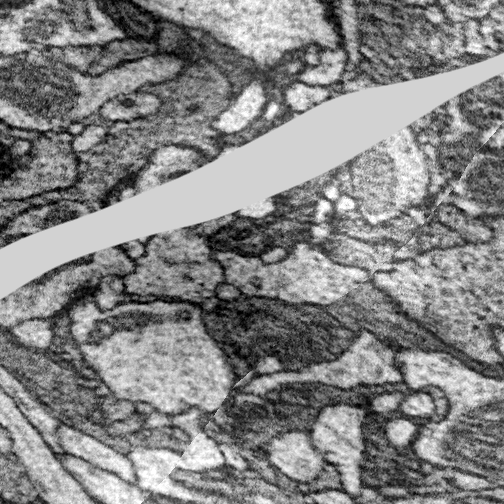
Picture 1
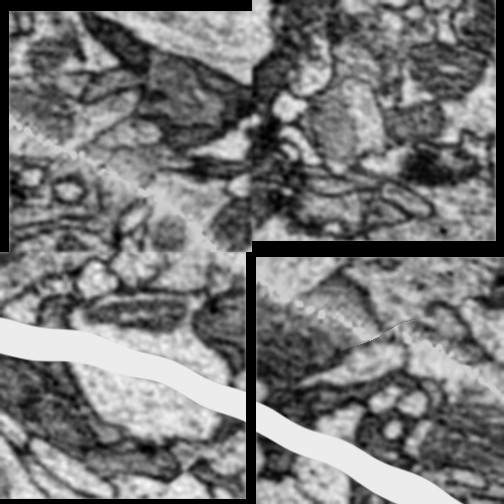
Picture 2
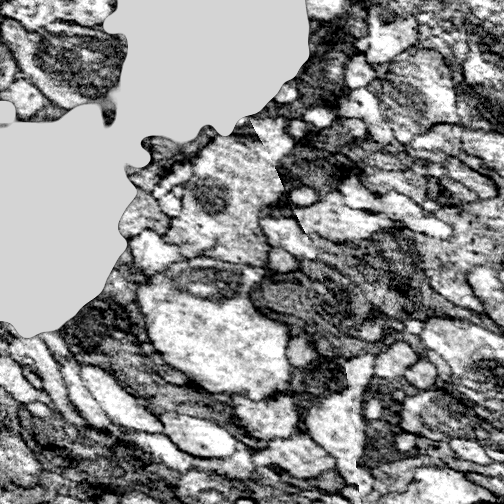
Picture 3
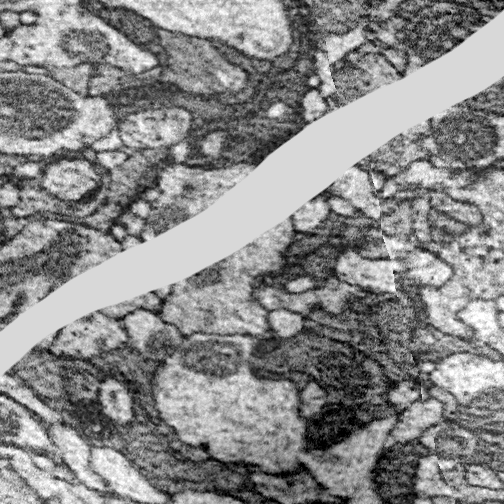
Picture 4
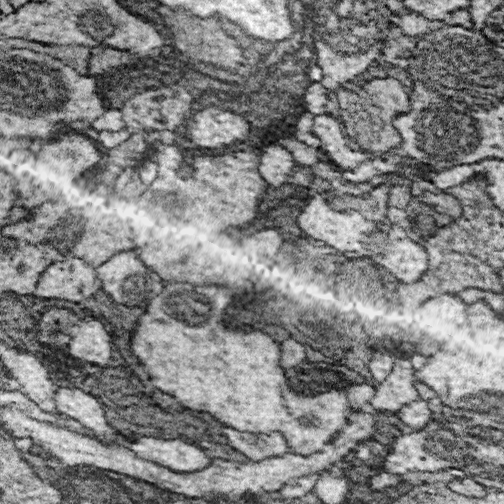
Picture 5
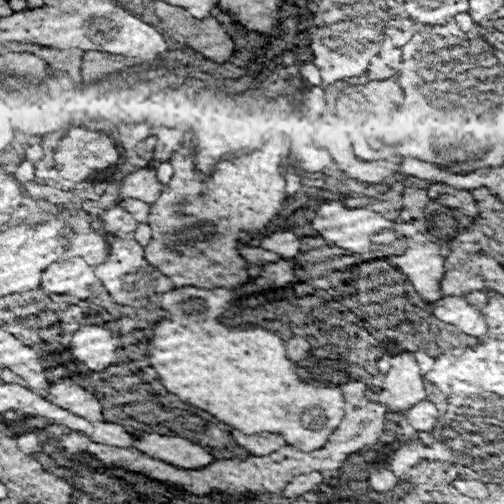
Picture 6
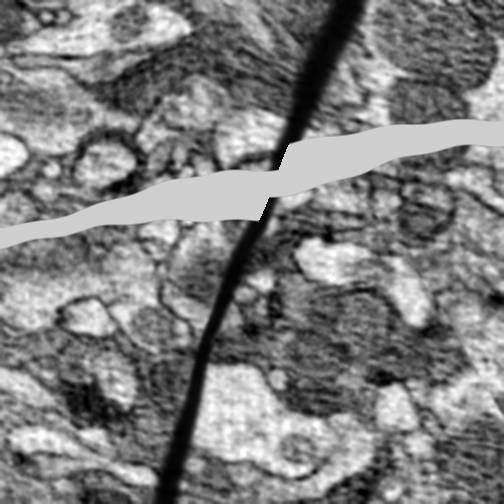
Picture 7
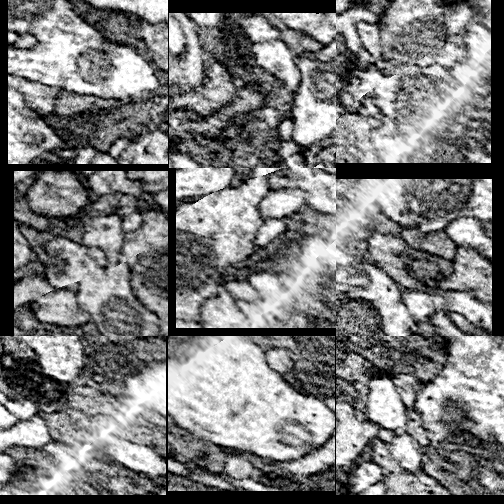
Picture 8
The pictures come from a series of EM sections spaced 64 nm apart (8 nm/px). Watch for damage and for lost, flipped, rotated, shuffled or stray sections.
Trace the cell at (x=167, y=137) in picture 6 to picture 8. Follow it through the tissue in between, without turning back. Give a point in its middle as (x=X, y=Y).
(x=127, y=205)

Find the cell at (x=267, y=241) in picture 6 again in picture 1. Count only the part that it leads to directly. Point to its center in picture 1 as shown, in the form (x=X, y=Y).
(x=270, y=257)

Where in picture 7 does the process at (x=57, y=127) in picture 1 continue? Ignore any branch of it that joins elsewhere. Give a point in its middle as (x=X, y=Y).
(x=46, y=108)

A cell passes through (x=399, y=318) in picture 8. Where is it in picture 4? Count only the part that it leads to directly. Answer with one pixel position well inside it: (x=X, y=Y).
(x=380, y=276)

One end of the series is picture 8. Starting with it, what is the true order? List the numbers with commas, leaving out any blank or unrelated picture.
8, 7, 6, 5, 4, 3, 2, 1

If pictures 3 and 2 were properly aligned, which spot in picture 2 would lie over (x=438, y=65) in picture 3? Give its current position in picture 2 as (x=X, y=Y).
(x=364, y=91)

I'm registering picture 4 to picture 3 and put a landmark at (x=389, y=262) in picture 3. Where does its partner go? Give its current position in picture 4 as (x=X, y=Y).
(x=393, y=332)

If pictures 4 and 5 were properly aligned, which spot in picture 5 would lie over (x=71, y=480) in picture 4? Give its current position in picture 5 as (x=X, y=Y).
(x=38, y=419)

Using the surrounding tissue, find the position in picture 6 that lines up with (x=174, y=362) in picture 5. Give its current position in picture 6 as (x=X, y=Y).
(x=176, y=360)

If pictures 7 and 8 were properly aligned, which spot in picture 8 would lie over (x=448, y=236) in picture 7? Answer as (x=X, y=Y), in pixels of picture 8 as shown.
(x=446, y=283)

